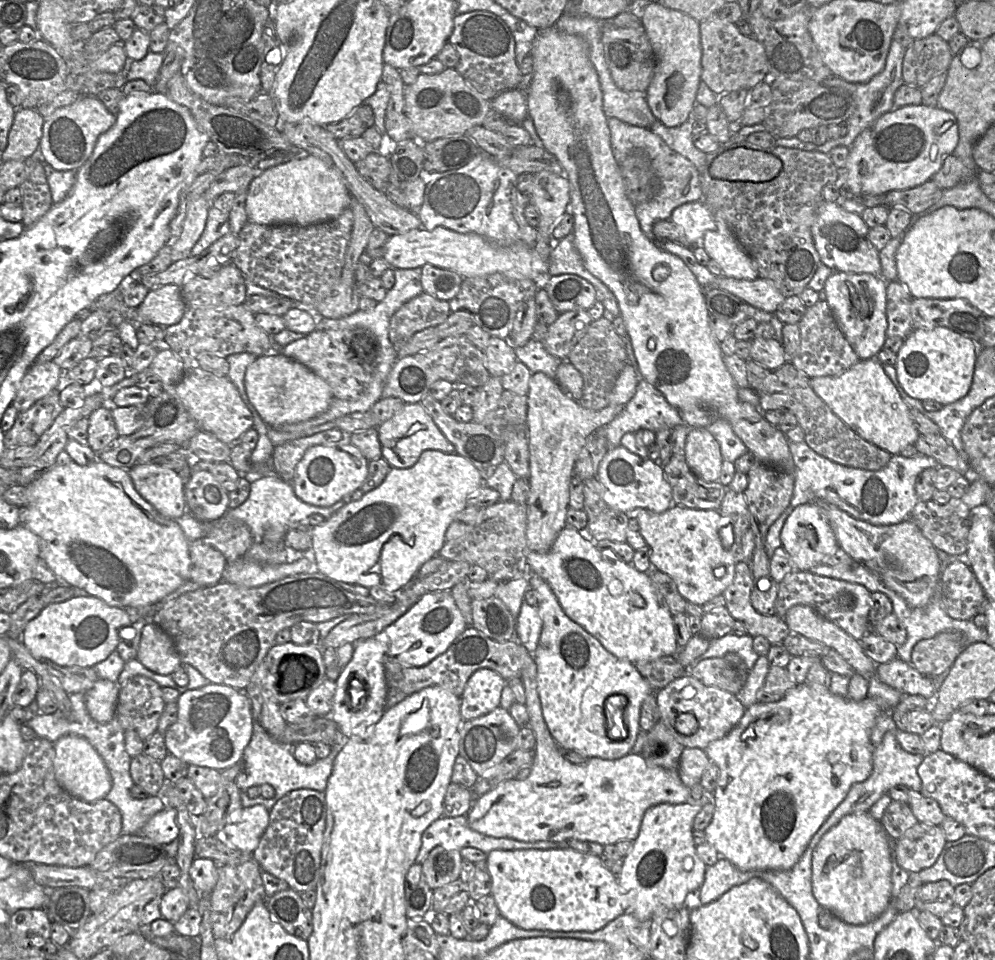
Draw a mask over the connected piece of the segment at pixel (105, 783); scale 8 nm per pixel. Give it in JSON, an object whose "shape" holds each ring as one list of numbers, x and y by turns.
{"shape":[[68,734,53,743,53,769,58,784,70,795,87,802,104,799,112,786,107,766,84,737]]}

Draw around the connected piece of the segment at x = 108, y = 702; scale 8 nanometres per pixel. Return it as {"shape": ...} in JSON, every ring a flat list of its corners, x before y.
{"shape":[[99,678,92,688,84,693,85,705,90,716,99,723,110,721,115,716,119,685]]}

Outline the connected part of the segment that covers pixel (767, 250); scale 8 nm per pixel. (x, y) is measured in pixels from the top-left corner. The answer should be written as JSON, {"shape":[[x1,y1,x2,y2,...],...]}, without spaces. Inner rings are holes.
{"shape":[[747,141,720,144,719,148,706,156,706,162,701,172,700,181,703,192,702,200,713,212,714,217,721,217,725,220,742,248,756,264,759,278,771,280,784,297,792,295,799,296,801,292,808,287,808,283,821,263,819,253,815,248,812,227,816,220,818,207,824,200,822,189,826,184,835,183,837,181,839,177,838,168,826,153,804,151,781,146,763,148],[737,148,769,153,781,160,782,169,775,178,763,182,730,181,713,178,709,174,709,166,712,164,713,160,722,153]]}

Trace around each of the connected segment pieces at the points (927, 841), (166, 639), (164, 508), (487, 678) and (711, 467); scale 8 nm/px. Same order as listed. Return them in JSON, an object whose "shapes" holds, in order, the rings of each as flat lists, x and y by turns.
{"shapes":[[[918,823,893,841,898,865,909,873,917,873,935,864,946,844,940,825]],[[155,622,143,627,136,659,147,669,162,675,171,674,181,664,171,638]],[[136,464,129,471,138,494,167,519,177,519,188,512,184,495,184,482,178,472,159,464]],[[479,669,467,681,460,697,462,720,472,720,486,715,500,704,507,681,490,669]],[[691,428,685,444,685,460,690,470,706,482,716,482,723,458,719,443,707,428]]]}

